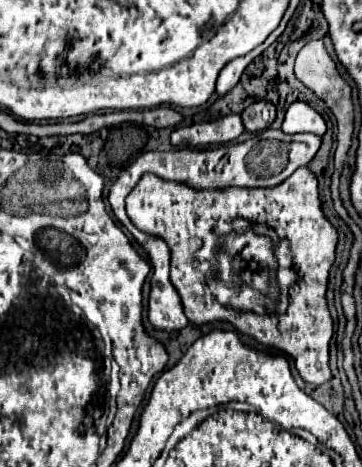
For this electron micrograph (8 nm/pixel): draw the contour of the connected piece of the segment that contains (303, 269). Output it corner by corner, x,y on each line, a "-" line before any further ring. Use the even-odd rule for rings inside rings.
299,168
283,184
273,186
273,188
227,188
227,190
211,190
211,192
213,194
209,194
207,190
205,192
203,190
193,190
187,184
161,180
155,174
145,174
139,180
139,184
133,188
133,192
127,196
127,214
139,230
143,230
147,234
161,236
169,244
169,248
171,248
171,282
173,282
173,286
177,288
179,296
181,296
181,302
183,302
183,308
185,308
185,314
187,314
189,322
207,324
207,322
215,322
215,320
227,320
239,332
253,336
257,342
261,342
265,346
273,346
275,350
289,354
295,360
297,370
299,370
299,374
305,382
311,382
311,384
317,384
317,386
327,382
331,378
329,340
333,336
333,322
331,322
331,316
329,316
329,310
327,310
325,290
327,290
329,268
335,260
337,232
325,220
325,216
321,212
315,174
309,168
-
248,222
257,224
253,230
258,235
266,235
266,232
271,228
271,230
277,232
279,238
285,238
278,240
278,247
274,247
274,256
273,244
271,244
269,238
255,236
251,228
249,228
247,234
243,234
249,226
-
217,226
232,227
237,235
243,234
243,236
231,236
231,238
235,238
233,248
231,248
229,240
225,242
225,246
231,250
233,258
239,258
239,260
233,260
233,268
237,272
230,266
232,257
222,248
223,243
218,242
217,237
214,235
214,227
-
275,266
277,266
279,287
289,287
289,308
287,308
285,314
280,314
280,310
276,310
274,314
279,313
279,316
269,316
267,306
263,306
263,314
255,314
255,310
239,312
239,310
233,310
233,306
230,304
224,305
222,303
223,295
235,295
235,289
242,289
236,285
236,278
241,278
241,276
251,286
255,286
257,290
269,290
271,298
277,298
277,294
271,290
271,284
269,284
275,278

